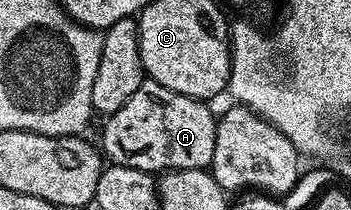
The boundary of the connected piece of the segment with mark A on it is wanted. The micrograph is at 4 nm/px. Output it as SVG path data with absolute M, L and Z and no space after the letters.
M146 78L111 116L105 117L101 151L110 164L132 166L151 174L176 169L207 169L215 153L217 117L203 100L176 93Z

